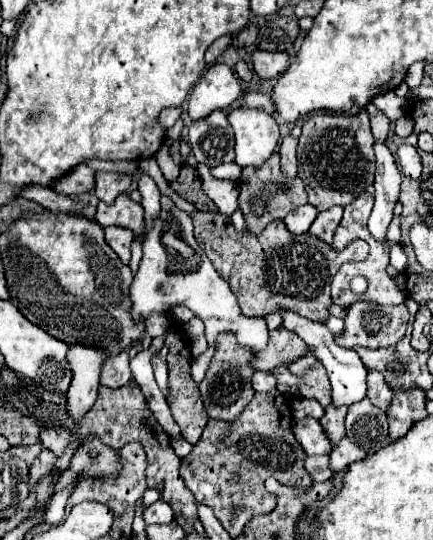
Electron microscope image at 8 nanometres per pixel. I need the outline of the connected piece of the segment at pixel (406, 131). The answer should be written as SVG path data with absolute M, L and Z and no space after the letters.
M400 118L396 124L394 124L394 128L396 128L396 134L400 136L400 138L406 138L406 136L410 136L412 132L414 132L414 120L412 118Z

